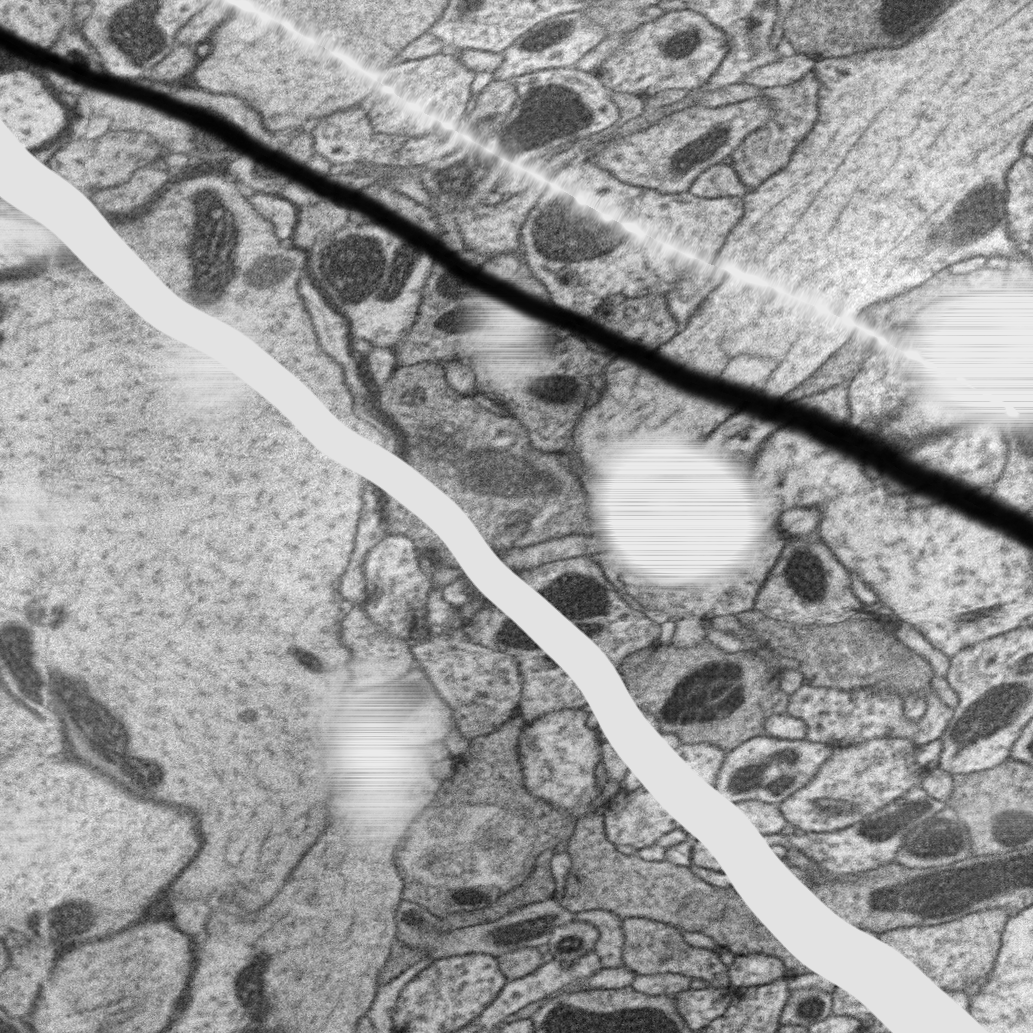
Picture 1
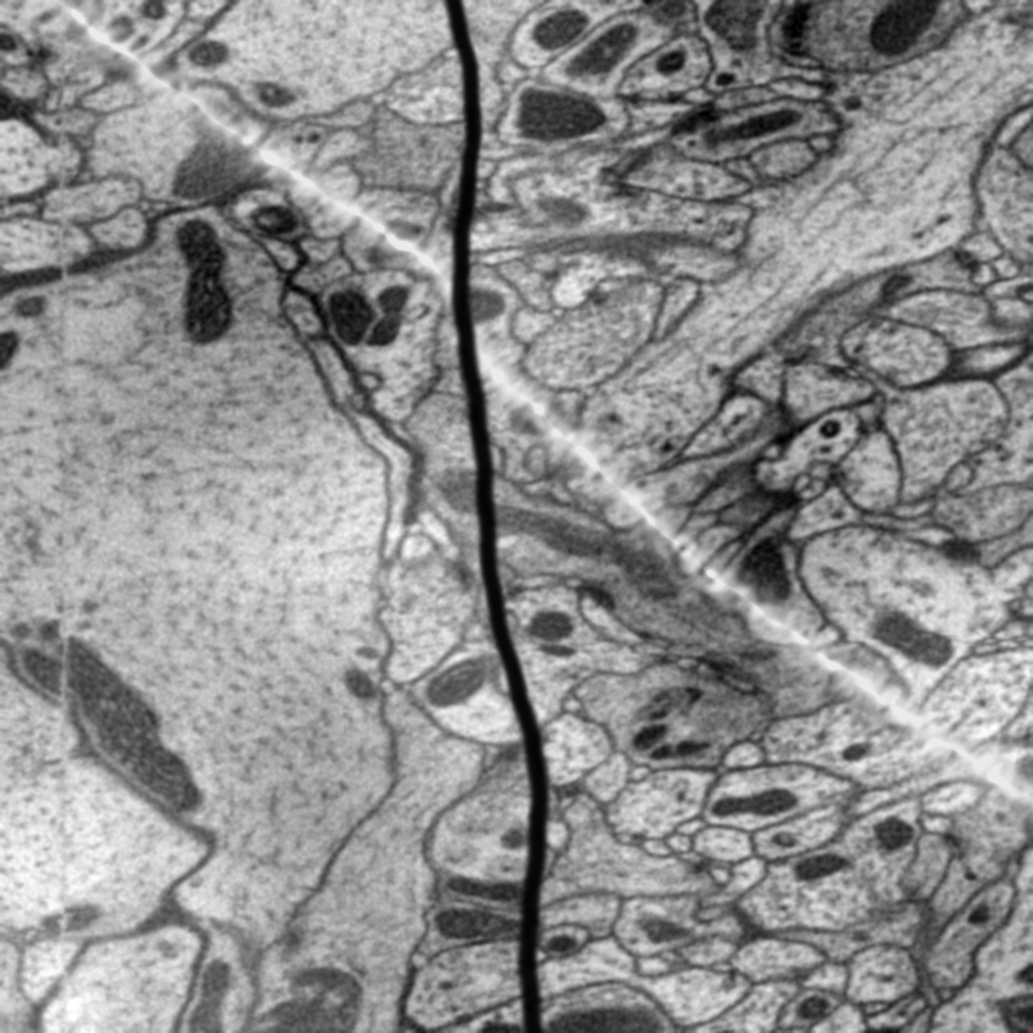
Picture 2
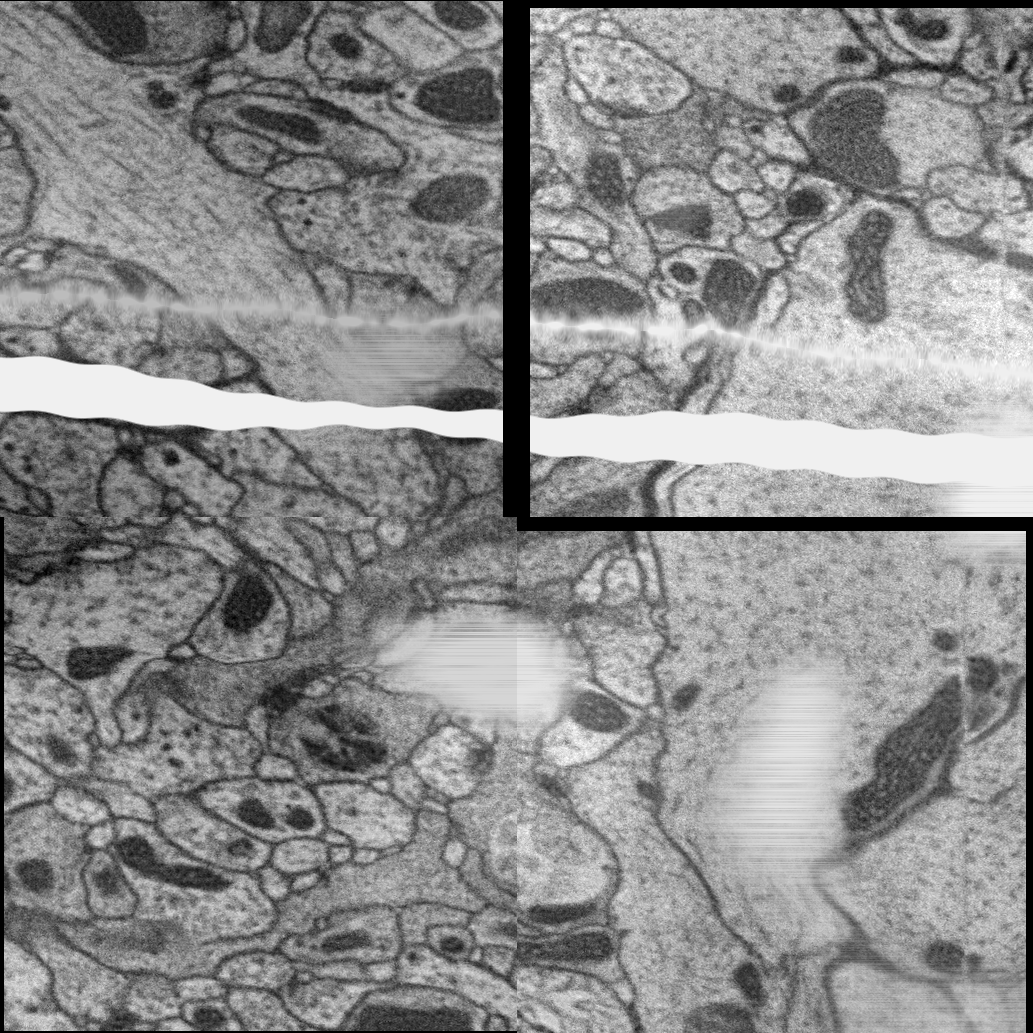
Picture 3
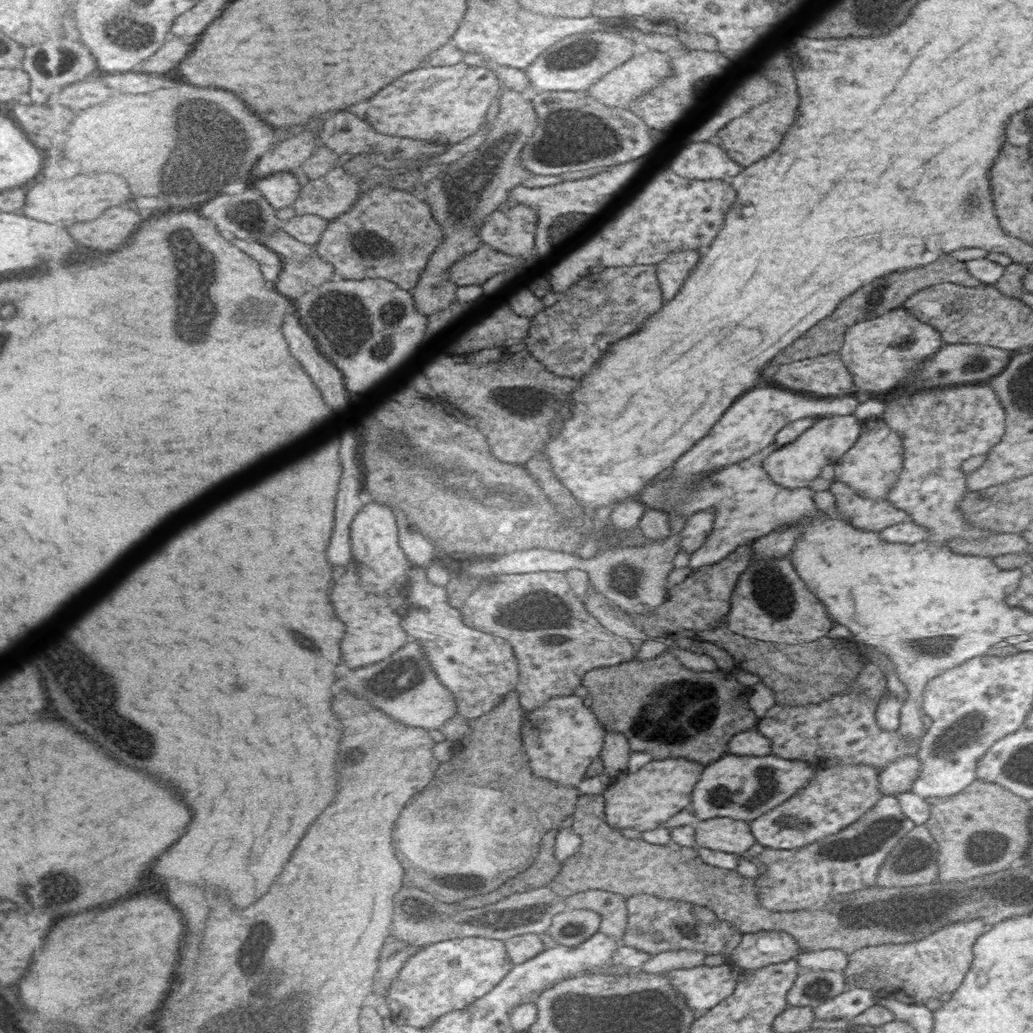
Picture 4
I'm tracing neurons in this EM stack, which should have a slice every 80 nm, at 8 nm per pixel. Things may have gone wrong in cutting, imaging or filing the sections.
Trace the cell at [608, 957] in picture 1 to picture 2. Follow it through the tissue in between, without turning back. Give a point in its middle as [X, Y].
[598, 913]

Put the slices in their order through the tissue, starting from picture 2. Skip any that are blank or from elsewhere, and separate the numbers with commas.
2, 3, 4, 1

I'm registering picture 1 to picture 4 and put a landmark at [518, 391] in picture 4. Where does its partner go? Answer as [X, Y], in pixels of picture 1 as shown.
[564, 377]

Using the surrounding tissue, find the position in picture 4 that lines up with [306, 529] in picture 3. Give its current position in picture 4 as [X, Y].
[715, 506]

